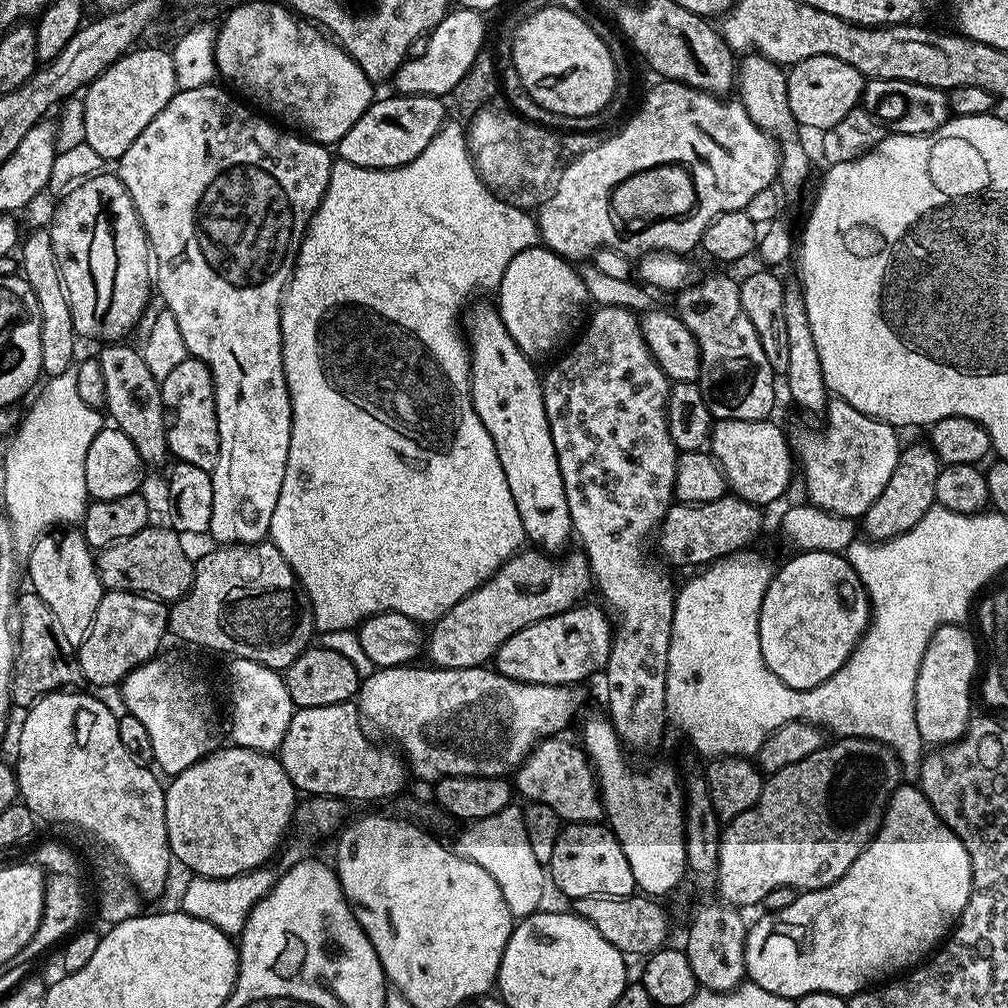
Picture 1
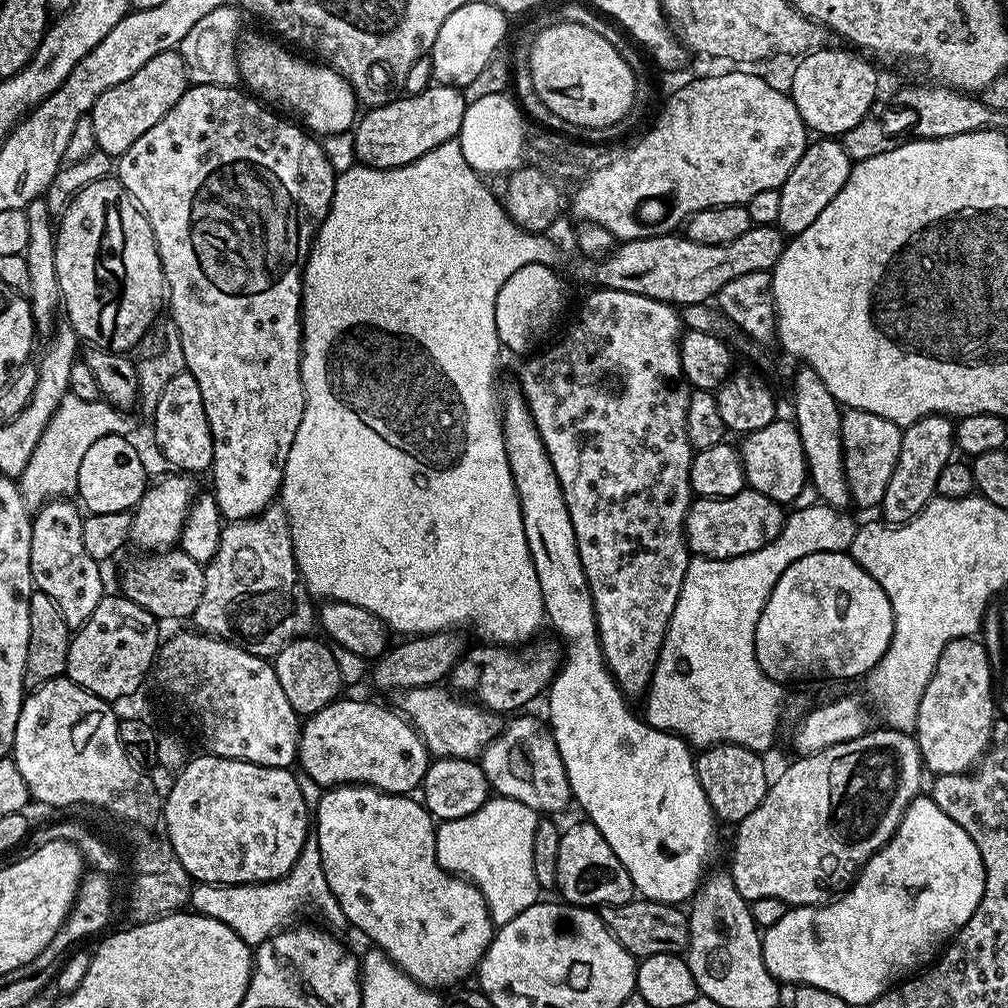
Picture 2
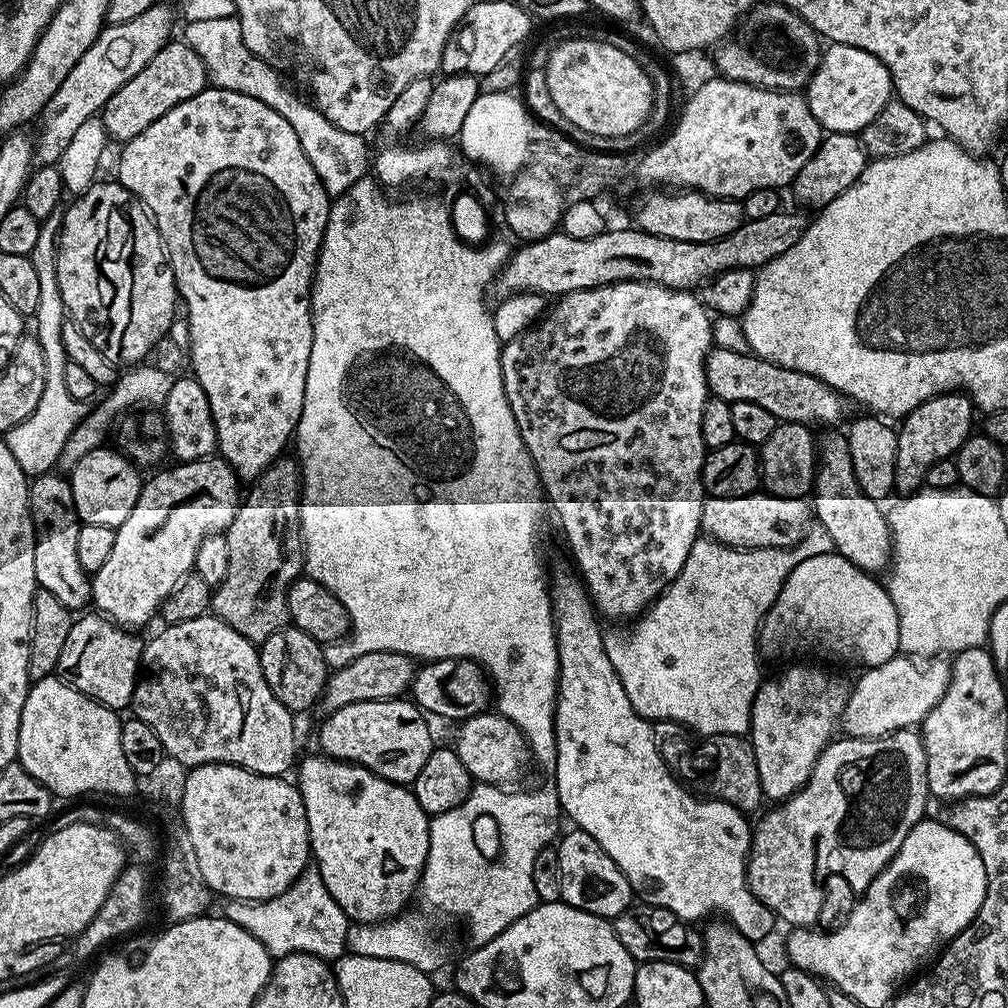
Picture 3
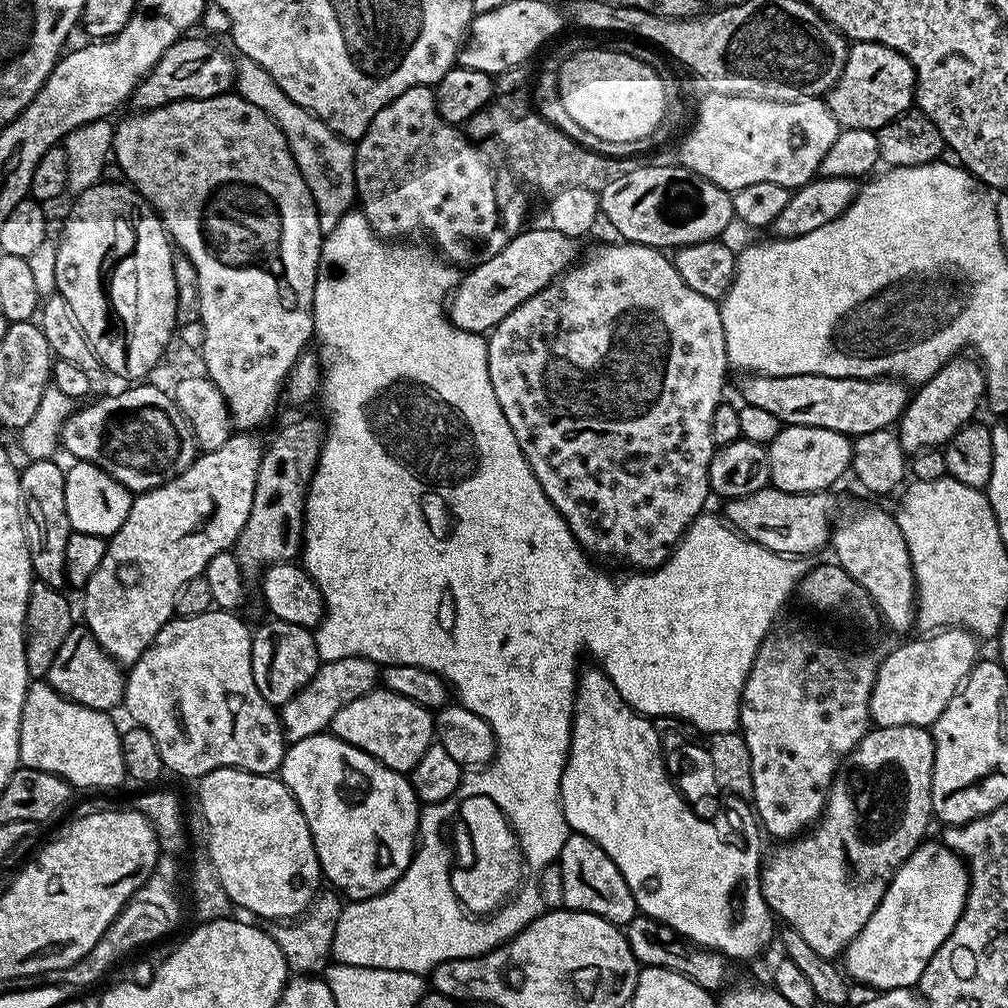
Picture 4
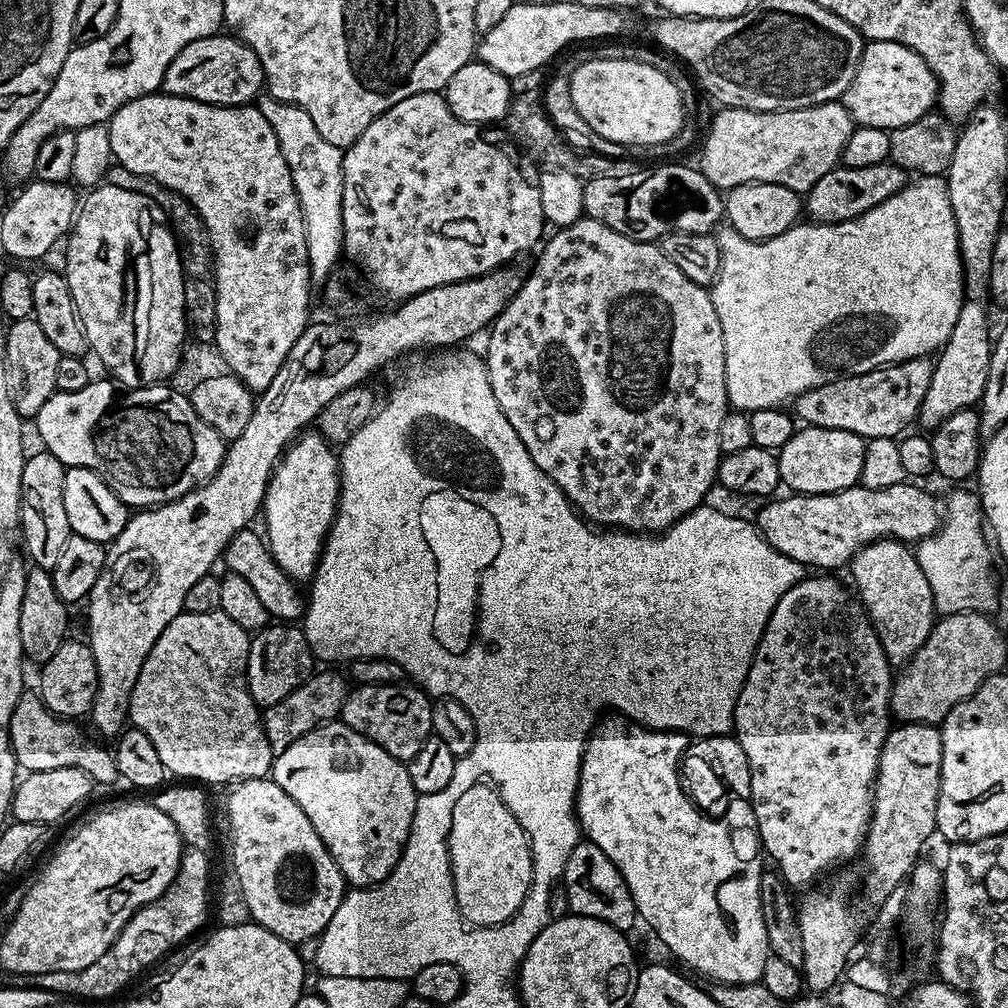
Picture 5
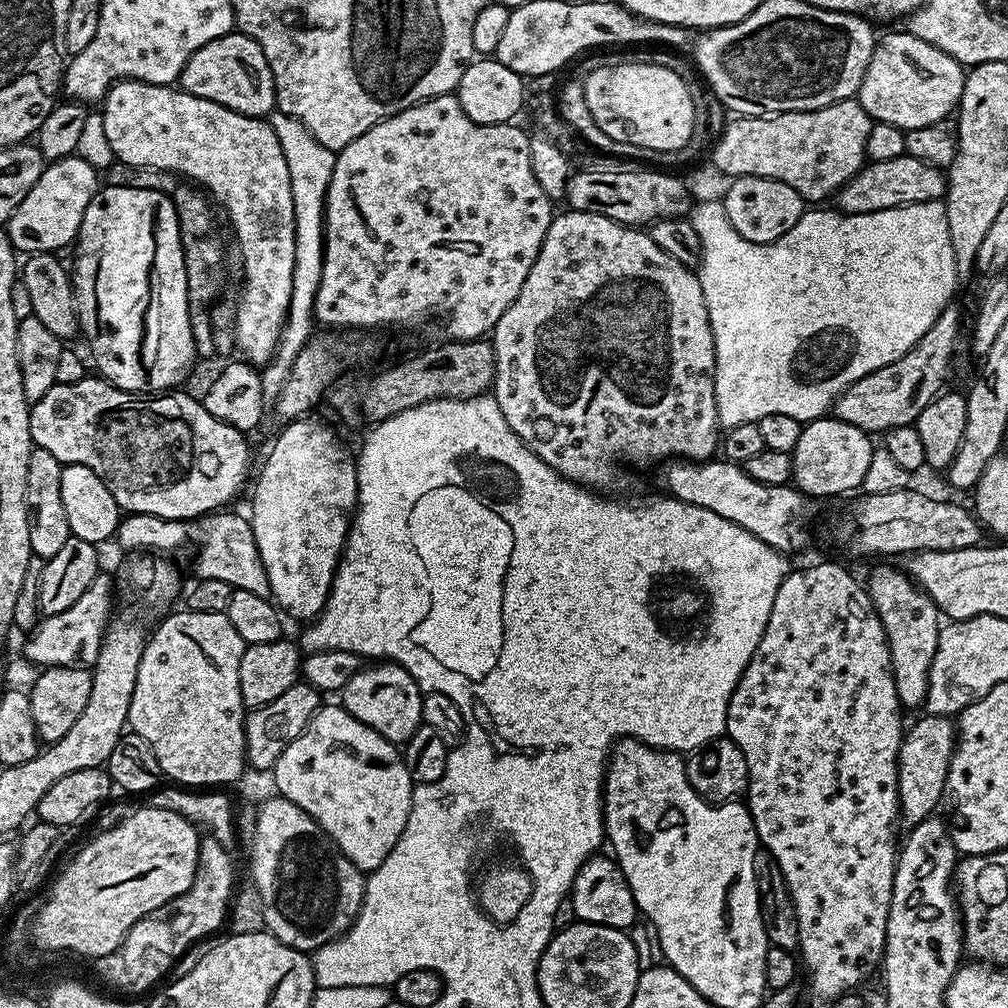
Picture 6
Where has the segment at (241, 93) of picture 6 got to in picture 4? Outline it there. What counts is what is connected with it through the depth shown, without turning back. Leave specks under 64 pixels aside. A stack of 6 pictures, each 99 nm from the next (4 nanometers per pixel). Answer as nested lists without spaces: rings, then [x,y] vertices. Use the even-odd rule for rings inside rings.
[[[196,34],[181,38],[162,54],[162,58],[132,91],[131,107],[147,110],[173,104],[179,100],[201,100],[225,95],[234,84],[234,60],[216,44],[199,40]]]

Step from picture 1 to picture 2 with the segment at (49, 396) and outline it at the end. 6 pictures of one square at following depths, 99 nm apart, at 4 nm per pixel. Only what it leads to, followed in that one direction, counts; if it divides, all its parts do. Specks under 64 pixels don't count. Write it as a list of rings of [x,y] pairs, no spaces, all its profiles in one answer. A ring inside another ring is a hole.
[[[72,393],[65,395],[43,431],[26,470],[18,478],[24,504],[30,510],[35,510],[51,499],[73,495],[77,488],[79,467],[86,451],[102,437],[134,435],[138,428],[138,420],[134,415],[136,414],[113,407],[105,400],[85,402]]]

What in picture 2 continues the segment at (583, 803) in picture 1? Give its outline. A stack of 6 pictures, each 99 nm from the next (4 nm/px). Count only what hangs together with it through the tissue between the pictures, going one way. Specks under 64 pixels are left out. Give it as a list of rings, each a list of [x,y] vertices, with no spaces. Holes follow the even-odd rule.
[[[516,714],[501,727],[496,739],[491,740],[480,753],[478,763],[497,796],[517,800],[536,814],[556,814],[573,803],[572,791],[566,778],[566,766],[558,754],[558,746],[543,719]]]

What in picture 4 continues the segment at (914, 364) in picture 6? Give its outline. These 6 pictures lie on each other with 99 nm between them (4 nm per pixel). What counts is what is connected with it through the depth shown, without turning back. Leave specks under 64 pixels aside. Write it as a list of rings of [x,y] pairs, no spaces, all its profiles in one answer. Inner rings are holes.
[[[748,374],[740,384],[740,396],[749,408],[761,408],[774,414],[781,425],[818,426],[826,430],[841,432],[843,436],[855,438],[870,434],[874,430],[891,429],[904,413],[910,399],[909,385],[895,378],[859,380],[858,378],[830,378],[822,374],[794,374],[793,376],[757,376]]]

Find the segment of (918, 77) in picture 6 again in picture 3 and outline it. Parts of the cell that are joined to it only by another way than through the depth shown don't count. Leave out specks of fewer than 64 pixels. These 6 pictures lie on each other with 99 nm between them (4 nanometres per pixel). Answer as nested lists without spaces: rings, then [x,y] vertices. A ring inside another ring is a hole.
[[[829,43],[823,49],[820,65],[808,79],[806,99],[810,106],[810,114],[818,118],[821,129],[825,133],[851,132],[858,134],[893,99],[894,89],[892,75],[886,65],[874,54],[866,50],[858,50],[858,46]]]

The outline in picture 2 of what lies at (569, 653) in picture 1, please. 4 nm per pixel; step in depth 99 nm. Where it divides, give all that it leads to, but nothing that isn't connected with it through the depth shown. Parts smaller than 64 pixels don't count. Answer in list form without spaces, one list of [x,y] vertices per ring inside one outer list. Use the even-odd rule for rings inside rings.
[[[537,639],[531,646],[501,646],[484,642],[479,645],[481,648],[469,647],[452,667],[451,691],[471,698],[481,708],[490,712],[519,713],[523,709],[520,708],[523,704],[530,703],[539,692],[541,695],[547,689],[562,663],[561,645],[551,644],[548,640],[539,640]]]

